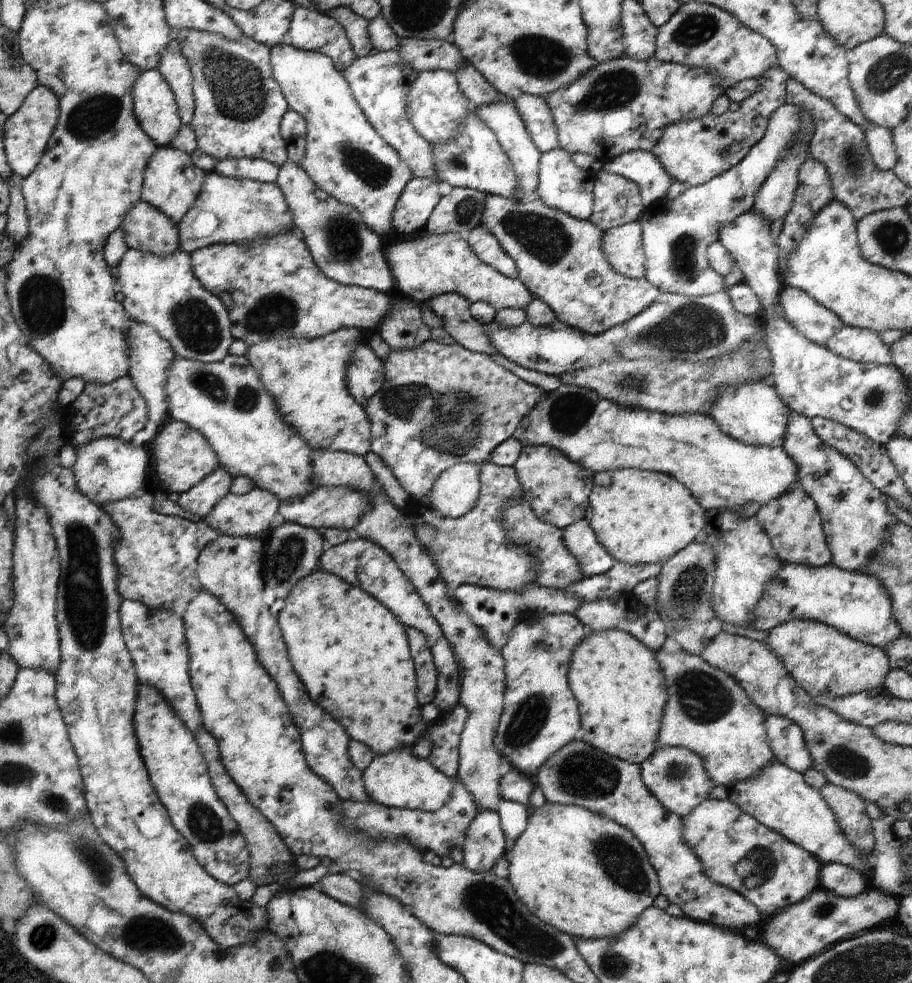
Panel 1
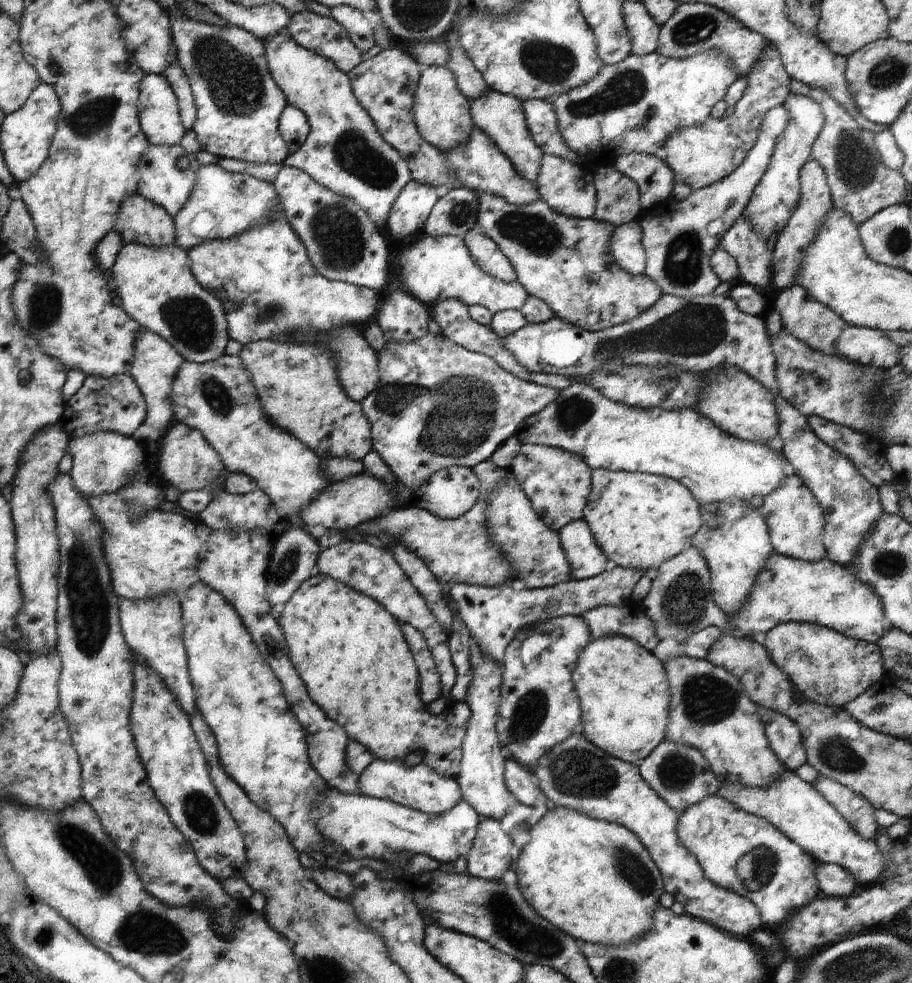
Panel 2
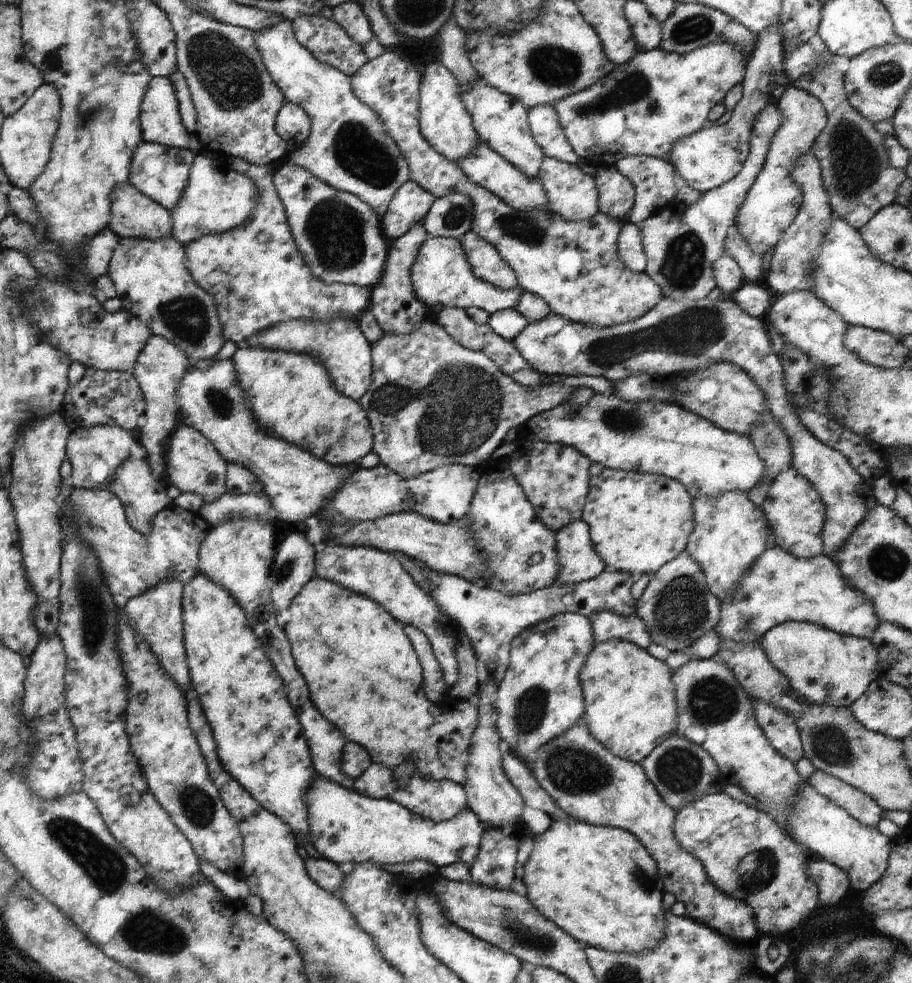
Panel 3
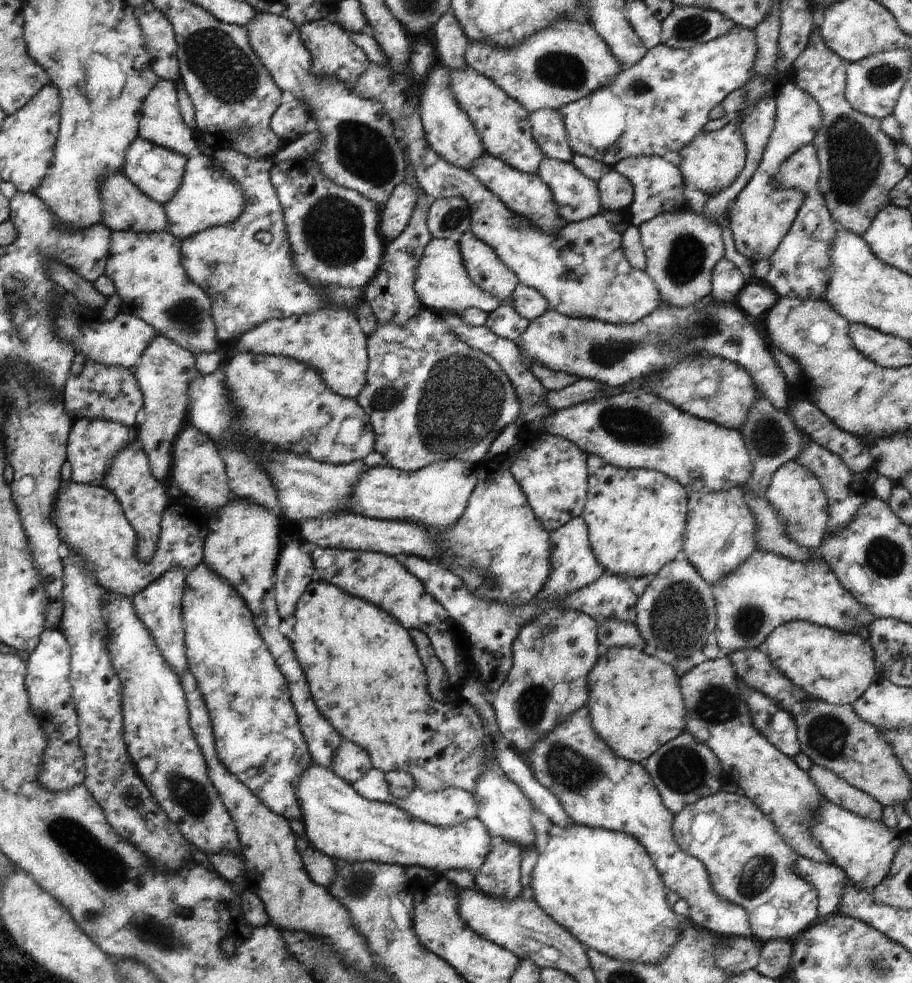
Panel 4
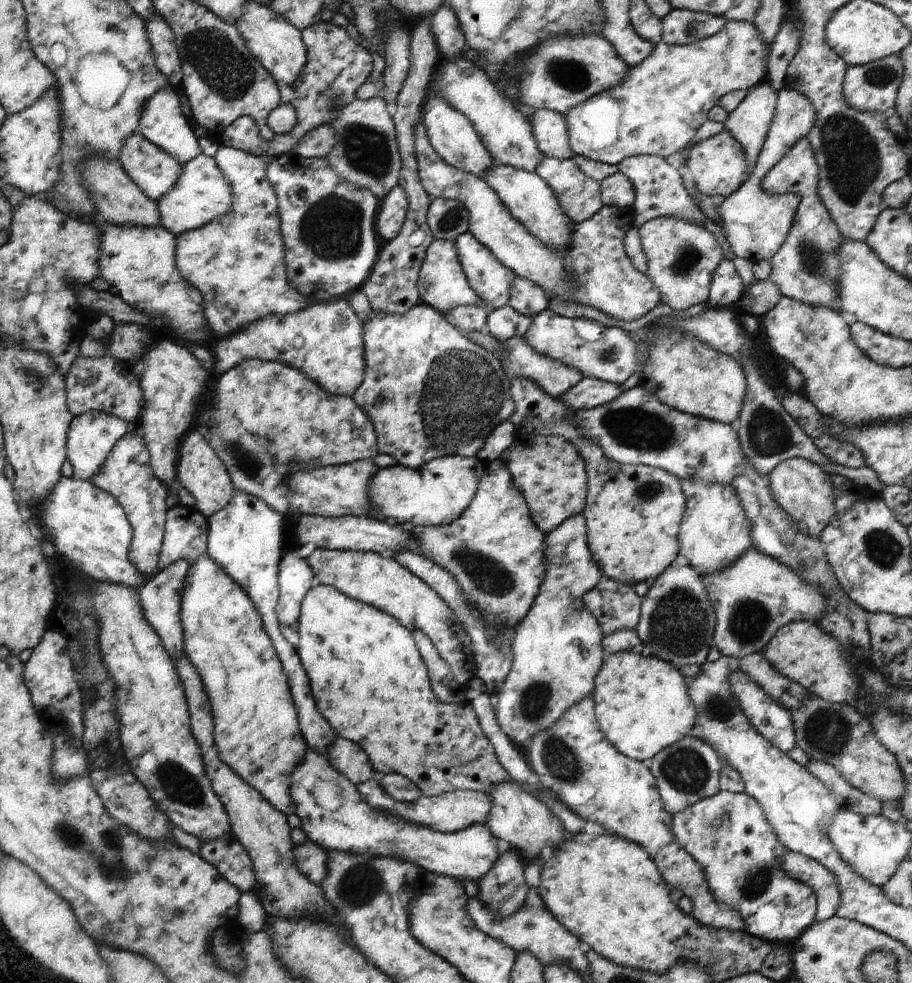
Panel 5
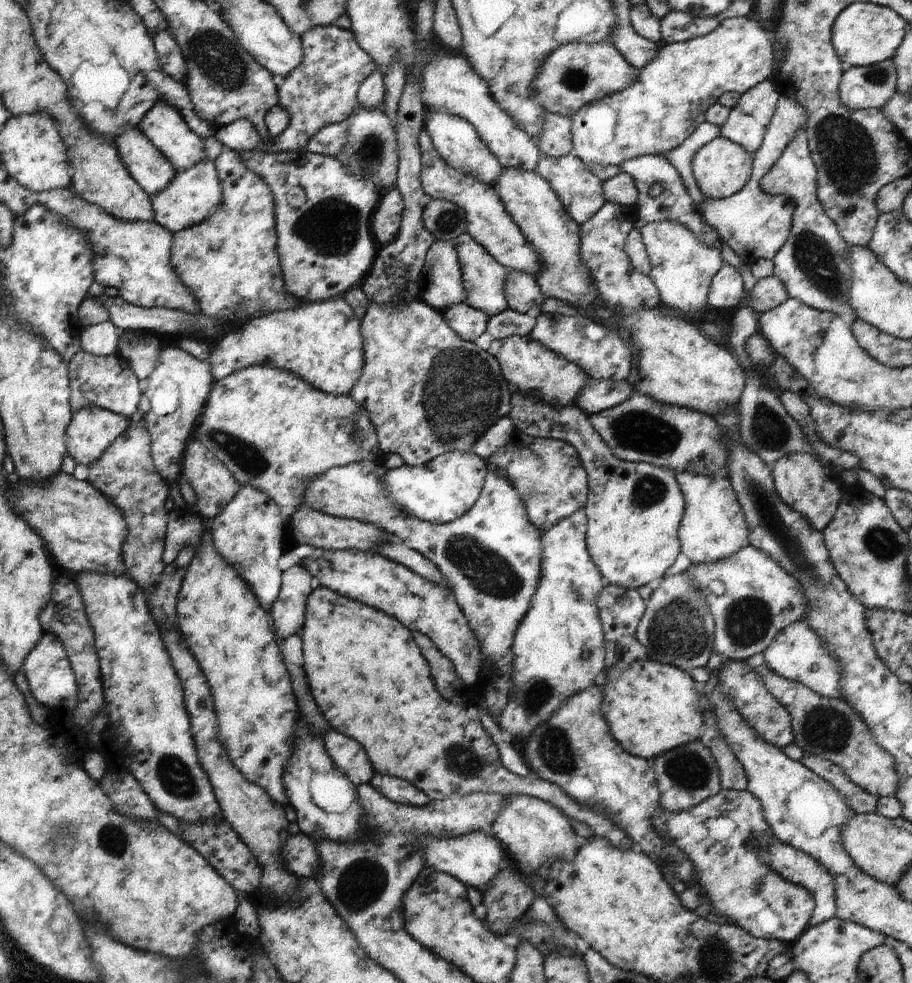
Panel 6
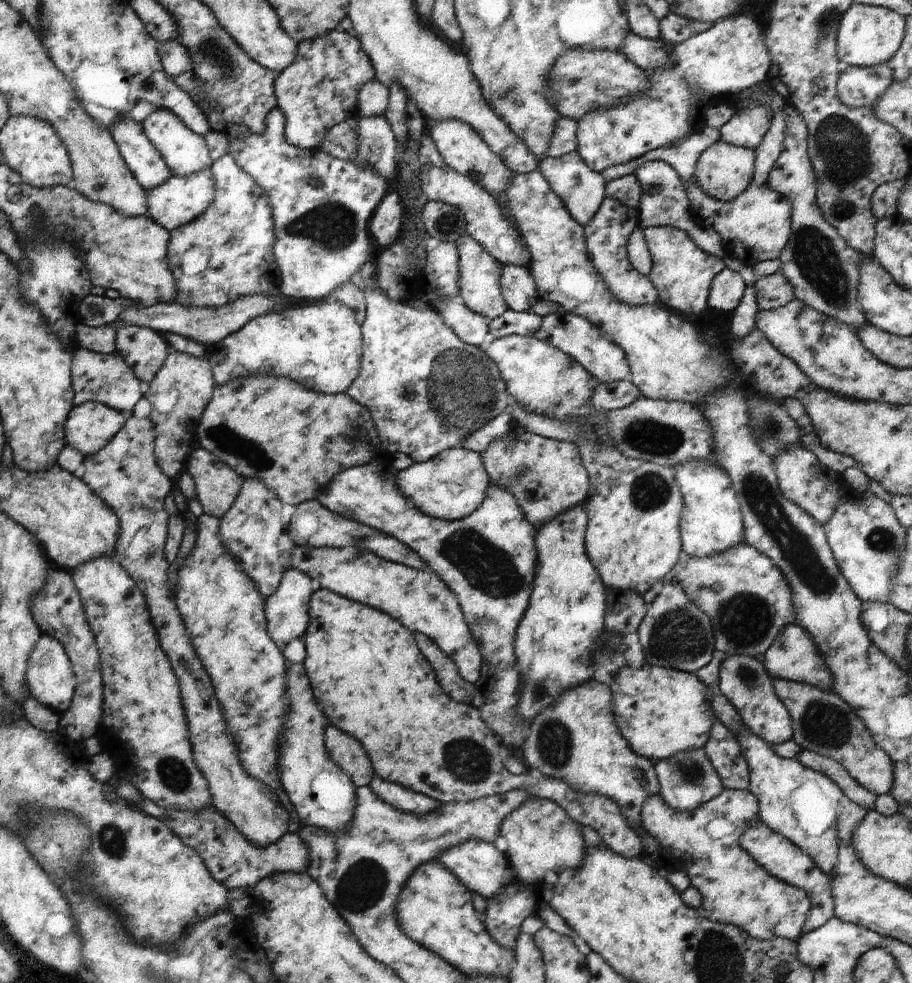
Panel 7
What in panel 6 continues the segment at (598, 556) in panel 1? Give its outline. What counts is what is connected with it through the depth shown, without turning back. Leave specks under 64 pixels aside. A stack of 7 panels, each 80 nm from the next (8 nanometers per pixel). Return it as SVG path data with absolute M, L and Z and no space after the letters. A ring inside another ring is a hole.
M582 508L572 512L569 516L558 520L555 524L552 524L547 530L542 531L540 536L540 573L539 580L533 593L533 596L529 601L529 608L523 615L523 618L518 622L517 628L515 629L510 653L512 654L512 671L509 674L509 684L511 686L508 690L508 697L506 705L500 712L497 720L498 727L507 732L511 732L514 736L514 740L522 740L527 738L530 732L535 728L536 724L546 721L546 718L555 711L558 710L567 697L574 695L576 692L585 690L593 685L593 677L603 668L603 655L607 647L602 633L602 626L600 618L598 616L598 610L595 604L597 595L603 590L604 581L602 576L599 574L598 568L591 562L591 557L587 554L587 549L584 543L584 534L586 531L586 516L582 511Z

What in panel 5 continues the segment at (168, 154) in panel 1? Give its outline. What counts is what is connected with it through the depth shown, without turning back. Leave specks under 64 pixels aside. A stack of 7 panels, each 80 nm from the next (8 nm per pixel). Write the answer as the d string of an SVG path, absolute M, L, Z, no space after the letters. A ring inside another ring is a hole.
M136 130L123 139L116 160L135 186L156 200L178 179L181 165Z

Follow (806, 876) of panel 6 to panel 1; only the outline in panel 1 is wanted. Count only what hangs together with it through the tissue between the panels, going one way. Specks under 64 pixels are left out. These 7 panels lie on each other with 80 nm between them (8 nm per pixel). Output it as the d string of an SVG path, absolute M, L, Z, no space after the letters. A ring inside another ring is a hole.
M839 863L824 864L820 870L819 887L837 896L857 896L865 890L866 882L868 878L861 872Z

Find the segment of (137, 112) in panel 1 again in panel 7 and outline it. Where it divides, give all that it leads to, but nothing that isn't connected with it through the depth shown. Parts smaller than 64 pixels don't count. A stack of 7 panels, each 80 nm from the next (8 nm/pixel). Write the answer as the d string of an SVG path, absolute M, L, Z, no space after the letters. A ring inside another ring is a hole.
M156 110L139 123L172 175L187 176L211 166L213 160L208 155L203 137L191 132L171 111Z

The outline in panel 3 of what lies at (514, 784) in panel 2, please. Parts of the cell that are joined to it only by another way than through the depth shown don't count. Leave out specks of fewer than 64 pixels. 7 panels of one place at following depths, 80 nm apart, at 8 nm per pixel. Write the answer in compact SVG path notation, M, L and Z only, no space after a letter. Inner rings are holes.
M510 751L501 757L503 774L519 793L522 801L532 809L544 812L552 821L561 816L555 801L537 784L532 772L525 767L519 756Z

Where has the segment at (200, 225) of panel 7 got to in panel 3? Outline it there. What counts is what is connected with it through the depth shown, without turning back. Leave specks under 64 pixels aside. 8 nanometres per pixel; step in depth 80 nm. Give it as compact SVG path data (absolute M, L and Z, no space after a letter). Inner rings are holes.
M220 156L220 159L233 169L237 174L248 178L256 188L256 203L254 209L243 224L233 227L231 230L203 235L190 243L184 244L184 265L199 288L209 293L213 298L217 296L219 304L221 300L235 298L235 310L221 310L217 308L218 321L220 322L221 334L225 341L242 344L243 340L260 330L269 328L271 325L281 321L293 319L323 320L333 319L336 315L357 318L362 310L369 308L370 290L357 285L342 285L333 283L326 285L316 279L302 261L298 248L295 248L289 227L286 223L285 213L277 198L274 186L272 185L273 164L254 165L249 164L242 158L234 156ZM267 234L267 242L259 242L257 236Z

